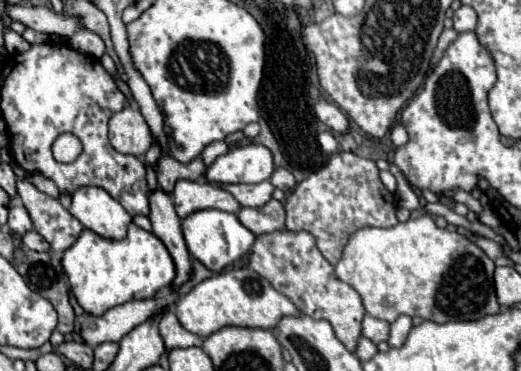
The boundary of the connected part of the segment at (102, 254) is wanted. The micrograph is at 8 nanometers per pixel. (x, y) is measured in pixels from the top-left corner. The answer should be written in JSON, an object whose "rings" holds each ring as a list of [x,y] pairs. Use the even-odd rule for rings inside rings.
{"rings":[[[134,222],[128,226],[124,240],[108,240],[92,230],[82,230],[74,246],[64,252],[64,272],[78,304],[94,316],[128,300],[152,298],[158,288],[172,284],[176,278],[176,266],[164,242]]]}

